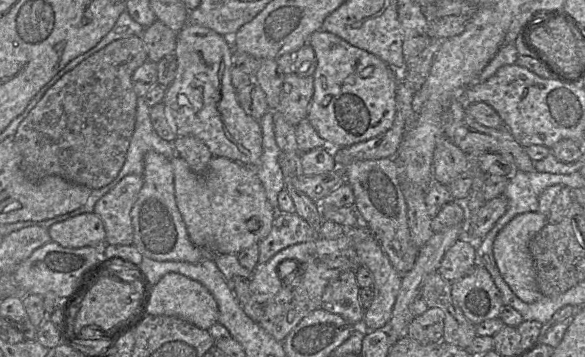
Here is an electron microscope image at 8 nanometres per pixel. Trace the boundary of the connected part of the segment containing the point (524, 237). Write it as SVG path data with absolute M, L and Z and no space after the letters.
M538 211L520 214L504 226L493 245L494 259L503 279L513 293L528 304L534 303L543 296L536 283L535 266L529 251L529 242L546 224L546 218Z

